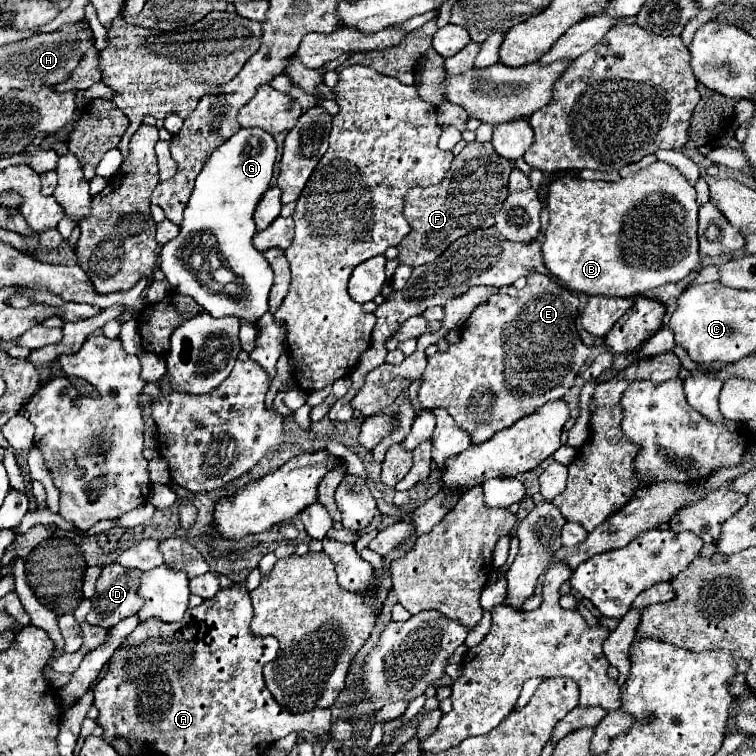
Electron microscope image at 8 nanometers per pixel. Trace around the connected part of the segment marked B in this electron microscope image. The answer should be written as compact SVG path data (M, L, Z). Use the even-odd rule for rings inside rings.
M654 162L648 168L642 168L616 182L562 176L550 186L548 208L550 224L544 232L546 240L542 244L542 260L550 276L554 276L560 286L568 288L570 292L586 296L606 294L632 298L656 286L686 278L700 262L696 238L696 190L678 168L666 162Z

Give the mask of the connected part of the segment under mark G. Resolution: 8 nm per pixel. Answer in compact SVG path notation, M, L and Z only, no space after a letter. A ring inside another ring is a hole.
M242 128L230 136L212 152L198 174L194 192L184 210L180 234L160 250L158 268L170 282L172 290L192 296L212 316L236 316L240 322L254 324L268 312L268 294L274 272L264 254L254 248L252 236L256 232L254 212L270 186L274 162L276 142L262 128ZM216 260L238 278L240 296L230 294L230 288L224 288L212 278L210 262Z

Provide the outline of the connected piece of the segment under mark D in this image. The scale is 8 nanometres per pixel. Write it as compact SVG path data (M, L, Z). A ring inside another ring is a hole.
M118 562L104 566L96 582L88 622L102 628L114 628L122 618L136 614L142 606L142 596L138 594L140 578L142 572L136 568L122 568Z

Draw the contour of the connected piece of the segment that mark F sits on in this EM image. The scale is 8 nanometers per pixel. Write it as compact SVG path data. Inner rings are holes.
M468 142L464 150L454 156L448 174L430 188L412 188L404 200L404 216L410 224L410 234L398 244L400 264L420 266L436 260L454 240L478 230L494 226L494 216L508 196L508 176L512 164L498 156L490 144Z

